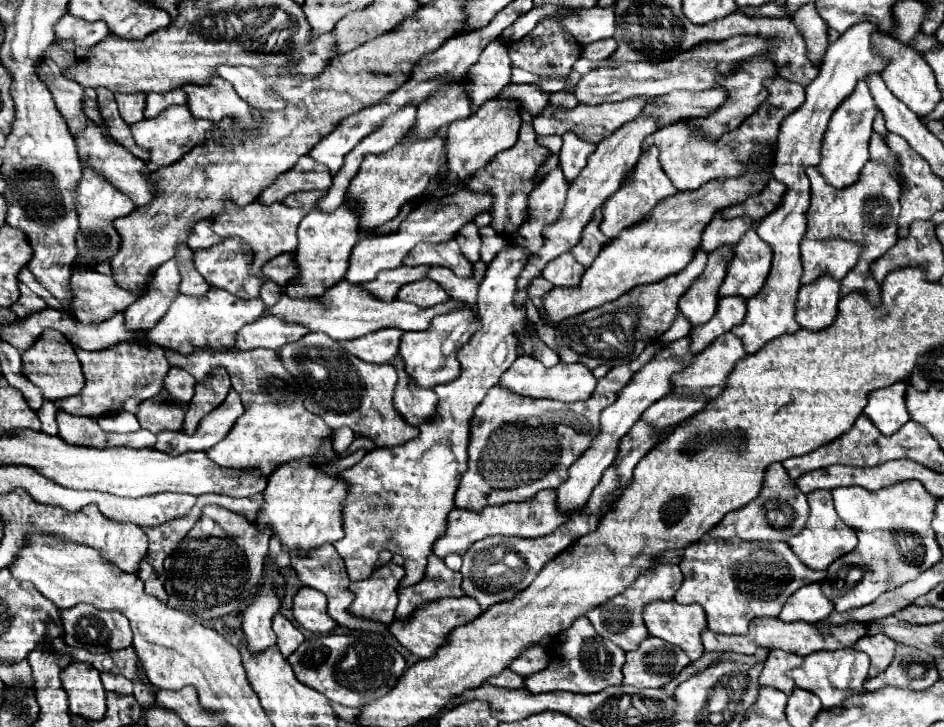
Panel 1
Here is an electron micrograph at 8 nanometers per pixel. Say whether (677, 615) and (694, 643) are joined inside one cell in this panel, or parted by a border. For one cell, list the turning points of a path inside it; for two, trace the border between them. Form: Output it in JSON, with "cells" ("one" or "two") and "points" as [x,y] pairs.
{"cells":"one","points":[[691,640]]}

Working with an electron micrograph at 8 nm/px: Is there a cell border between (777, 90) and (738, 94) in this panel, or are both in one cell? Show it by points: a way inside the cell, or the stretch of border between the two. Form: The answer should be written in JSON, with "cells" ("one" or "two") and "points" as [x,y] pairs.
{"cells":"two","points":[[728,133],[739,128],[744,123],[744,120],[747,120],[766,101],[768,91],[764,88],[763,81],[778,75]]}

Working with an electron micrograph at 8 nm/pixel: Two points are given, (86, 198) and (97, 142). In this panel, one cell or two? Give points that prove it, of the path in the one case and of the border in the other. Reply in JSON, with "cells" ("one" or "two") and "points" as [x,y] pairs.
{"cells":"two","points":[[84,168],[103,176],[117,191],[128,196],[135,206]]}

